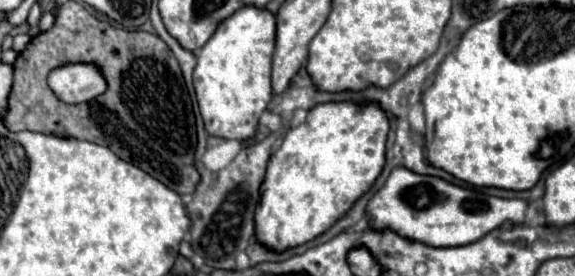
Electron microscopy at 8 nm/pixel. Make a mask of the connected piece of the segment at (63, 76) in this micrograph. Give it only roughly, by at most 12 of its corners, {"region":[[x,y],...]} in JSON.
{"region":[[64,63],[48,87],[68,105],[106,91],[94,63]]}

